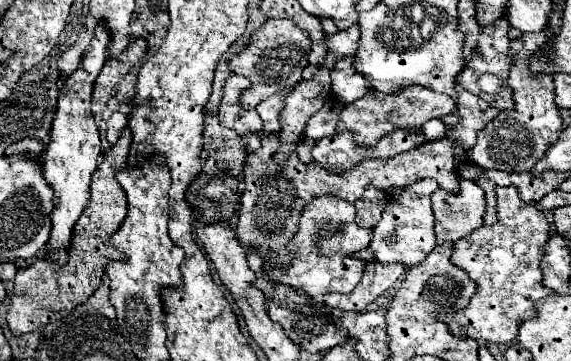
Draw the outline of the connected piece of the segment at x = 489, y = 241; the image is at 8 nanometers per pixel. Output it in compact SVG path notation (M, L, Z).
M515 186L497 188L495 192L497 224L477 228L467 238L459 240L451 254L451 264L465 270L477 284L475 296L465 310L439 316L441 322L449 324L453 334L473 338L479 344L513 342L519 330L519 320L535 316L535 302L543 296L551 296L551 288L543 284L543 272L539 268L543 244L551 238L545 214L533 204L525 204Z

